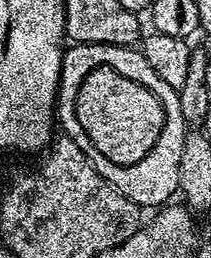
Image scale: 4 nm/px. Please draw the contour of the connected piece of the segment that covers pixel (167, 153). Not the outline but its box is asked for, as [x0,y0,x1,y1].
[56,44,188,207]

